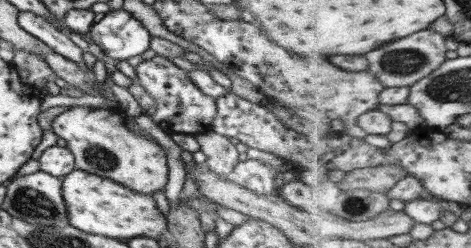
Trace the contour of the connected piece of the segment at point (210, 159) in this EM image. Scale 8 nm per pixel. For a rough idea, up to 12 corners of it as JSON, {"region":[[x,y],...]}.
{"region":[[206,131],[194,135],[204,166],[229,175],[238,152],[228,137]]}

